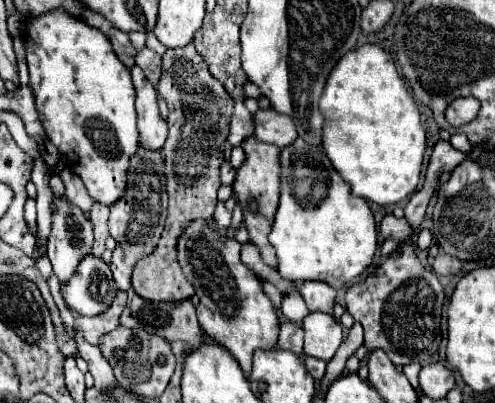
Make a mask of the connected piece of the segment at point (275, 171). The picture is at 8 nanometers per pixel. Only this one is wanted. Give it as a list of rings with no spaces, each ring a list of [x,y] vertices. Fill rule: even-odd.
[[[250,136],[246,142],[242,142],[242,148],[246,152],[246,162],[236,170],[236,182],[234,182],[234,196],[240,200],[244,222],[248,226],[250,242],[254,242],[260,248],[260,254],[264,262],[272,268],[276,268],[276,252],[272,244],[268,242],[268,230],[272,228],[272,218],[276,214],[276,206],[280,202],[280,148],[260,142],[254,136]]]

